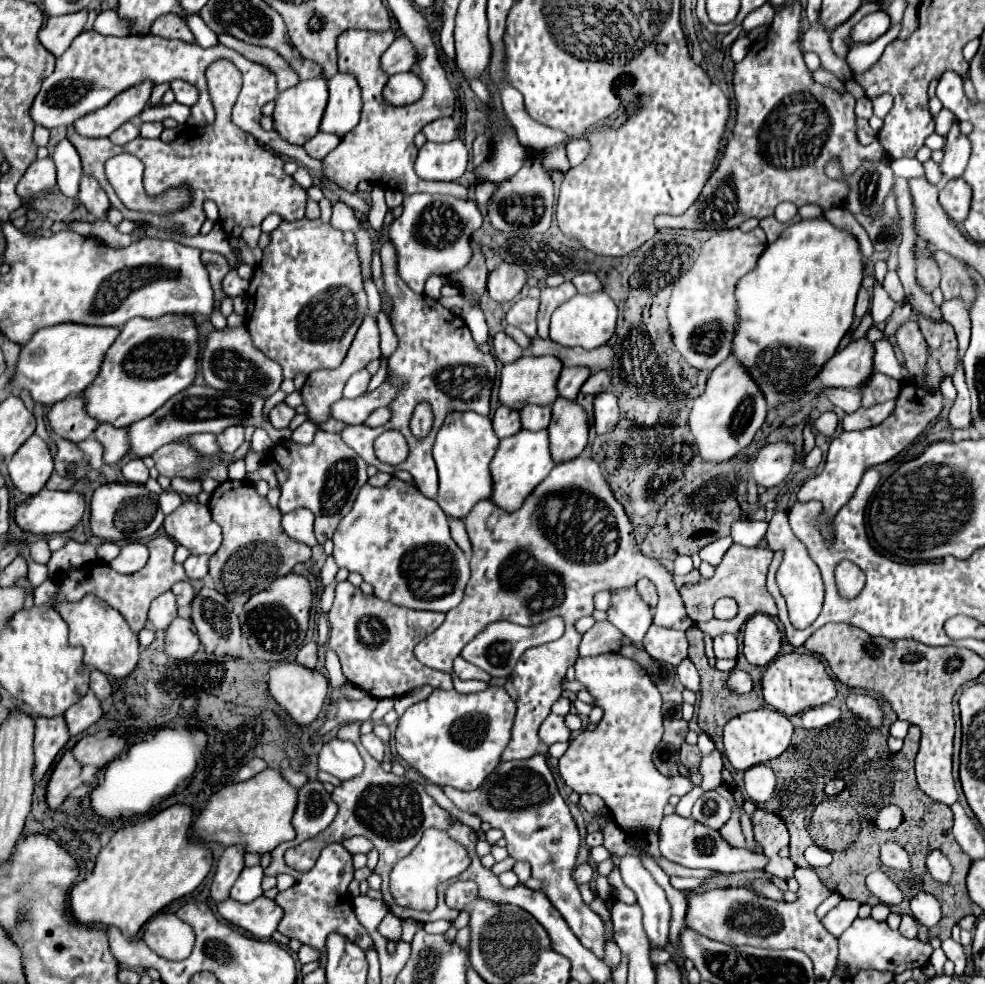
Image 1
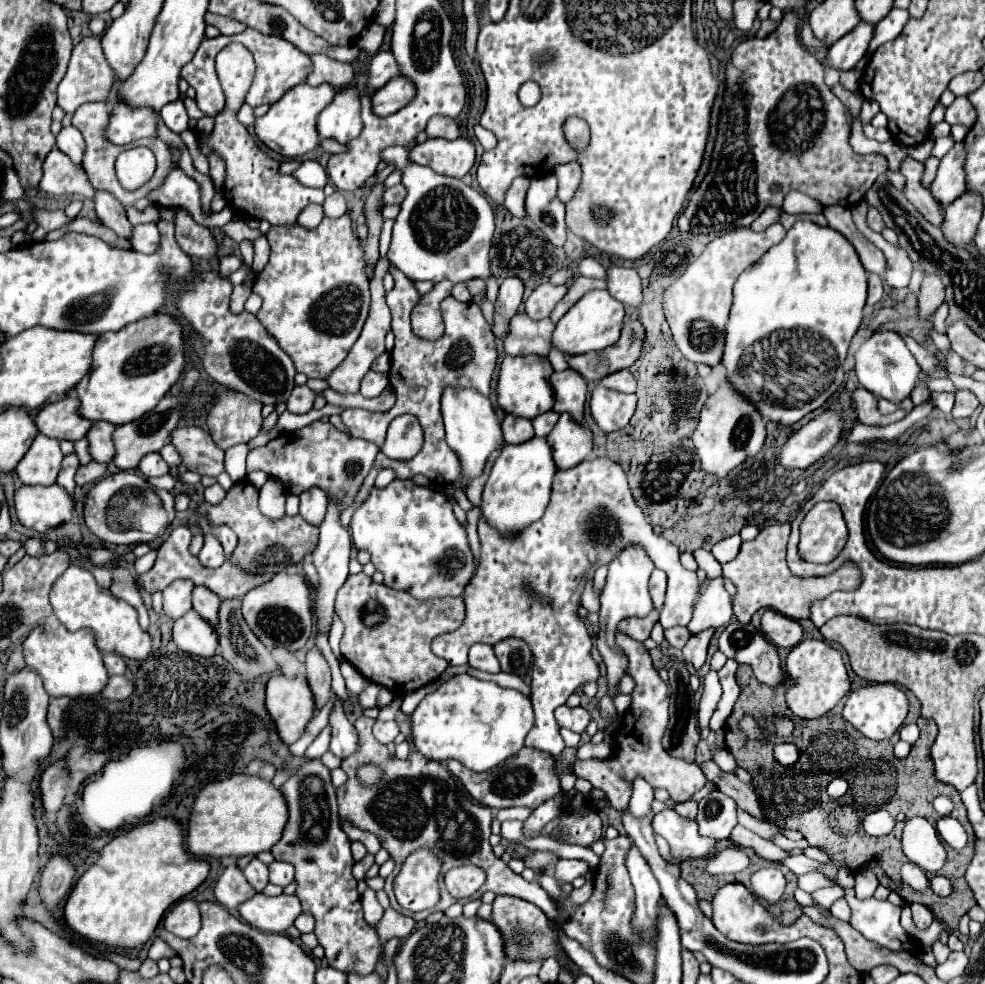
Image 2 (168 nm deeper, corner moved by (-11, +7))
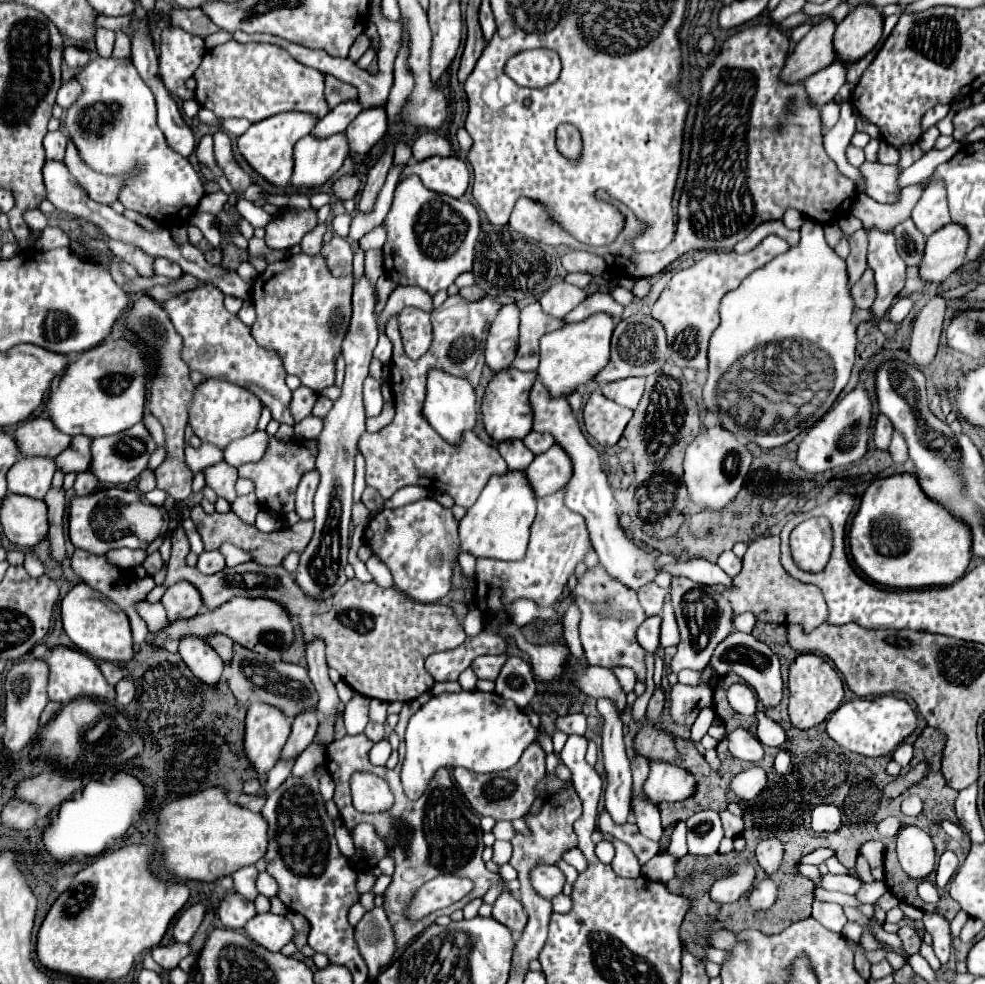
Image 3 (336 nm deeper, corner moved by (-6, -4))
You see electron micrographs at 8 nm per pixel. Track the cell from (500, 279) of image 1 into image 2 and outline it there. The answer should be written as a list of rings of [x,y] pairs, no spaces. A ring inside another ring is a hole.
[[[509,276],[499,286],[499,296],[495,304],[495,324],[493,334],[499,338],[505,338],[507,334],[507,320],[517,314],[517,308],[523,300],[523,280]]]

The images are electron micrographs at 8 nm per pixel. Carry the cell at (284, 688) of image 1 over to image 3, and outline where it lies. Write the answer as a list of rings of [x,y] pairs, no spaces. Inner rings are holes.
[[[264,703],[250,705],[244,727],[244,753],[256,773],[268,773],[276,765],[290,727],[292,721],[276,707],[266,707]]]

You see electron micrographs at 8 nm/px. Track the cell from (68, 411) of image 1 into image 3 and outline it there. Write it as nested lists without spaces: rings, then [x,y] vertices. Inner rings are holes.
[[[36,417],[20,425],[14,433],[14,441],[24,457],[50,457],[54,459],[70,445],[68,435],[54,431],[54,425],[46,417]]]

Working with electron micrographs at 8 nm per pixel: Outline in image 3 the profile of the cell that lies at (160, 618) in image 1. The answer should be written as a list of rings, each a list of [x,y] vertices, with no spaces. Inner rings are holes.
[[[188,581],[170,585],[162,597],[162,603],[166,607],[168,619],[188,619],[190,615],[198,615],[204,607],[200,591]]]

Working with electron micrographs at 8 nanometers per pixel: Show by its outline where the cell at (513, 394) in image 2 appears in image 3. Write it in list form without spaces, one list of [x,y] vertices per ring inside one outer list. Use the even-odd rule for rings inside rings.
[[[510,367],[506,371],[500,371],[498,375],[494,375],[494,379],[488,383],[484,397],[482,397],[480,411],[482,411],[484,429],[496,443],[522,439],[526,433],[532,431],[530,403],[526,403],[526,391],[530,391],[530,383],[534,383],[534,379],[536,379],[536,373],[532,373],[532,371],[522,373],[514,367]]]

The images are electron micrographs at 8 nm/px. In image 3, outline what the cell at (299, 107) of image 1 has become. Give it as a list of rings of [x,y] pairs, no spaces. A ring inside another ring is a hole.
[[[286,113],[286,115],[276,115],[258,123],[252,123],[250,129],[238,137],[238,151],[242,153],[242,157],[248,161],[248,165],[262,175],[268,183],[272,183],[274,187],[284,189],[288,179],[290,179],[290,171],[294,165],[294,143],[302,137],[306,137],[314,123],[318,119],[310,119],[310,115],[294,115],[294,113]]]

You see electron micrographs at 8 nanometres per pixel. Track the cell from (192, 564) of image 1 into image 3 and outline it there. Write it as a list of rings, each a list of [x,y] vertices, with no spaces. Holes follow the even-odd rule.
[[[204,551],[198,559],[198,565],[196,565],[202,573],[210,575],[210,573],[218,573],[226,567],[224,563],[224,555],[220,551]]]

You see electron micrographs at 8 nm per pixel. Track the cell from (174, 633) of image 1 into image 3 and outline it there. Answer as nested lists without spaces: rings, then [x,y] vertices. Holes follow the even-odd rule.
[[[198,637],[182,639],[180,655],[188,665],[188,669],[194,673],[194,677],[198,677],[204,685],[210,685],[210,687],[218,685],[224,663],[222,659],[218,659],[218,653],[204,639],[198,639]]]

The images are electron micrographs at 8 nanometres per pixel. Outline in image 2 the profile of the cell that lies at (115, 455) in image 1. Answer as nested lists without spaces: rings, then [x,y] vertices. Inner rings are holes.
[[[93,422],[91,430],[87,432],[87,440],[91,446],[91,456],[97,462],[111,462],[115,458],[115,444],[113,444],[113,432],[117,430],[111,422]]]

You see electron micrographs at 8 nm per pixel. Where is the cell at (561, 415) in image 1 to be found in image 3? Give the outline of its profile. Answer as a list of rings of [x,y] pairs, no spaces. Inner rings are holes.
[[[554,445],[546,455],[534,457],[530,467],[524,471],[524,477],[528,479],[536,499],[552,495],[570,481],[570,459],[566,459],[566,453]]]

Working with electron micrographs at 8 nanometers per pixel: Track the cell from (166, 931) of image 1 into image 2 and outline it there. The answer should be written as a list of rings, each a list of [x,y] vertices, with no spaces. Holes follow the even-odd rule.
[[[191,898],[179,900],[179,904],[175,904],[163,920],[163,928],[179,938],[195,938],[199,928],[201,928],[201,916],[199,916],[199,908],[197,902]]]

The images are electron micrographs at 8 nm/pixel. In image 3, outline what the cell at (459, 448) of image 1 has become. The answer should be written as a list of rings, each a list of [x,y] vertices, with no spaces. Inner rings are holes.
[[[442,369],[428,371],[428,385],[426,385],[426,401],[424,401],[424,417],[428,423],[450,443],[456,443],[464,431],[474,429],[478,413],[476,413],[476,395],[474,387],[464,379],[450,375]]]

